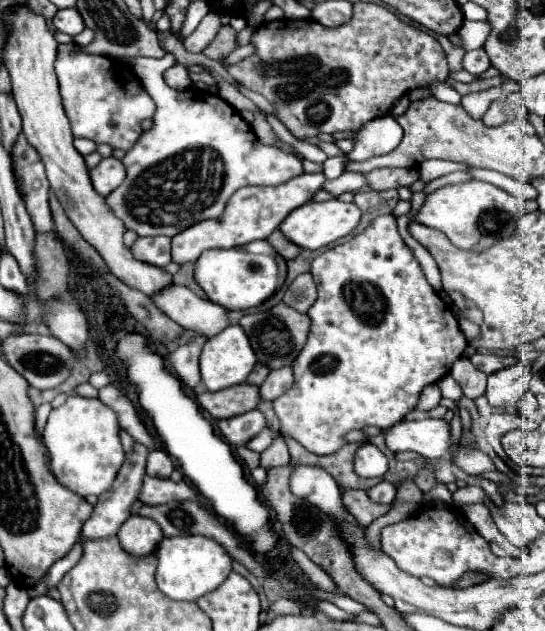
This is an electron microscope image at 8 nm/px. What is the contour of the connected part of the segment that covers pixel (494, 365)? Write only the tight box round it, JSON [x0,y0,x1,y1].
[470,352,518,374]

